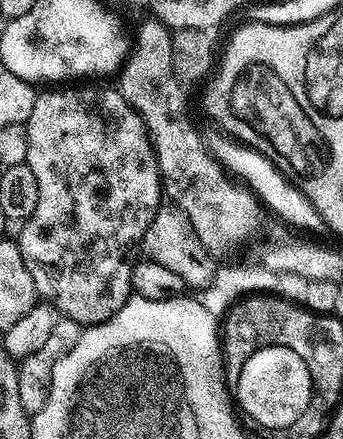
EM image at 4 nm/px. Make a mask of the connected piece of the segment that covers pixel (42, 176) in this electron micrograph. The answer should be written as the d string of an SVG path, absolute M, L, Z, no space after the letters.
M48 88L37 93L34 106L30 108L30 116L24 123L24 147L26 148L26 162L30 172L34 172L34 181L38 184L38 202L34 204L34 212L19 227L18 241L22 260L26 272L30 272L30 280L36 289L37 299L43 300L60 318L69 318L80 327L97 326L100 322L110 320L122 304L132 294L133 259L128 259L128 253L139 247L144 241L146 228L154 220L157 210L162 205L162 183L160 169L156 163L156 152L152 148L152 139L148 137L148 130L133 106L122 97L115 99L116 106L100 90L68 90L72 88Z

